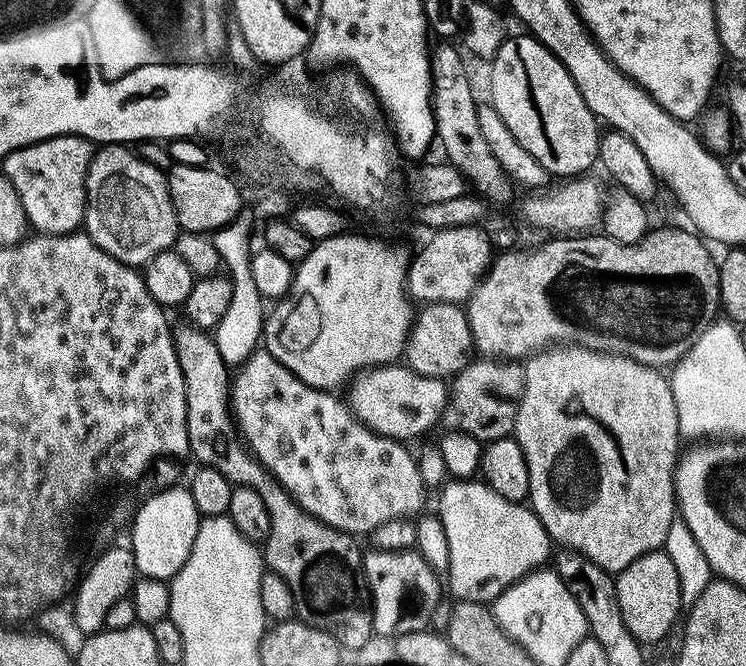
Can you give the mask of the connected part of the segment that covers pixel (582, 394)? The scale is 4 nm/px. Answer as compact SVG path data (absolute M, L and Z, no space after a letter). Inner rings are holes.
M578 344L549 346L542 352L532 353L523 361L523 366L524 389L520 395L518 414L514 421L516 427L514 439L521 447L528 467L527 499L530 501L532 511L536 513L548 532L549 538L557 545L560 544L561 549L582 554L590 558L590 562L602 566L602 570L613 574L626 570L626 566L630 566L634 558L642 558L642 554L663 549L666 534L670 534L672 521L678 516L674 475L678 453L681 451L680 443L682 443L678 426L678 410L669 377L663 371L634 362L628 356L615 356L613 352L596 352L592 348L582 348Z

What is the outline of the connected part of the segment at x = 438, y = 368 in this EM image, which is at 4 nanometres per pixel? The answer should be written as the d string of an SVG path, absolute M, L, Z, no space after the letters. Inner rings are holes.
M429 303L420 309L415 313L412 329L408 332L408 345L404 348L403 359L407 367L423 376L456 376L474 356L474 341L467 311L459 304Z

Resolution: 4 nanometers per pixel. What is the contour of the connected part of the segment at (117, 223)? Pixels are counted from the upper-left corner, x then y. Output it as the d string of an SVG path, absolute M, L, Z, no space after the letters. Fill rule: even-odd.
M106 144L93 155L92 164L88 167L88 196L96 196L98 242L118 242L114 246L124 248L124 252L132 254L134 258L140 258L140 266L144 266L160 252L167 252L175 245L178 225L168 189L167 175L163 171L159 172L150 161L135 156L128 148L131 147L124 144ZM154 240L160 240L158 249L148 248L148 250L144 250L142 248L140 250L138 248L138 246L150 244Z

